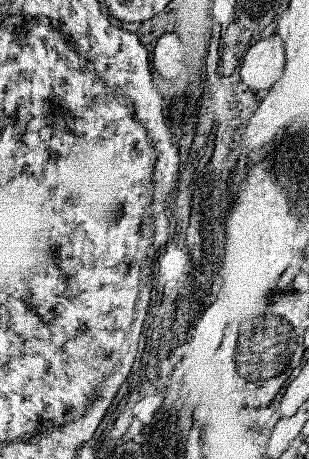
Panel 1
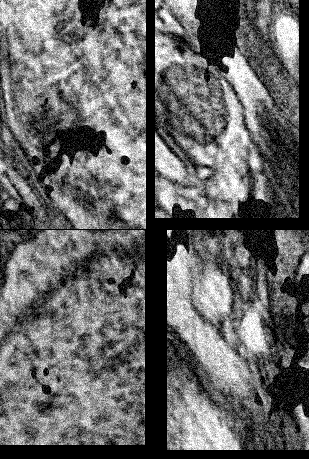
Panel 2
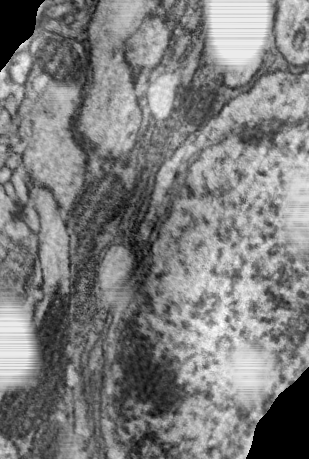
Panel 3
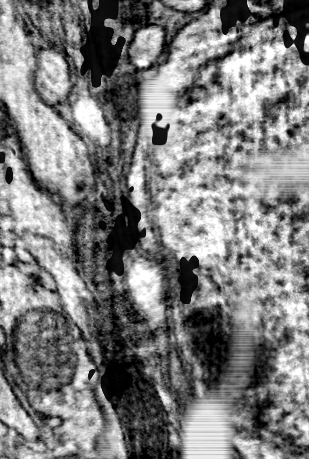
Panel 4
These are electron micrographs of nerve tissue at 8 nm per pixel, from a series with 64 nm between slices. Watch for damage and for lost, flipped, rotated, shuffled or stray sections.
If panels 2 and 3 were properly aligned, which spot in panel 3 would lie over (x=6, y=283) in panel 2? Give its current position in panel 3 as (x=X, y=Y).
(x=249, y=94)

